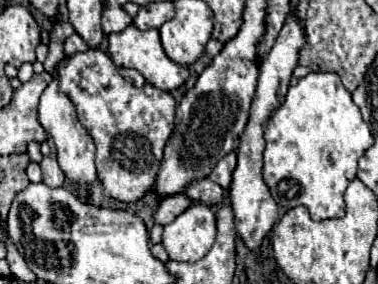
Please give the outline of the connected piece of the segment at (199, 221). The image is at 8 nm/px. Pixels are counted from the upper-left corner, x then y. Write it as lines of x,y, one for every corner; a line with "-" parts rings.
191,203
163,231
163,247
173,261
199,261
215,243
215,215
205,203

